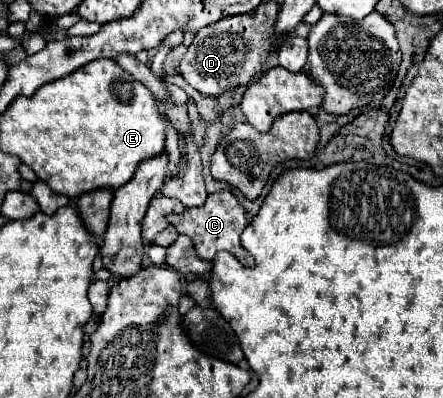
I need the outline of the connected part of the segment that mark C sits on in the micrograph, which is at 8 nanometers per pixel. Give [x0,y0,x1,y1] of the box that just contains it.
[168,189,254,265]

